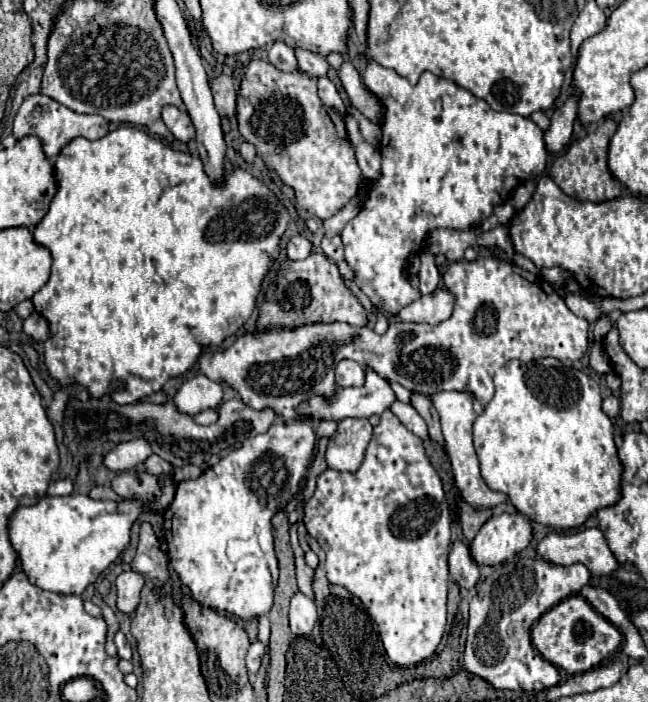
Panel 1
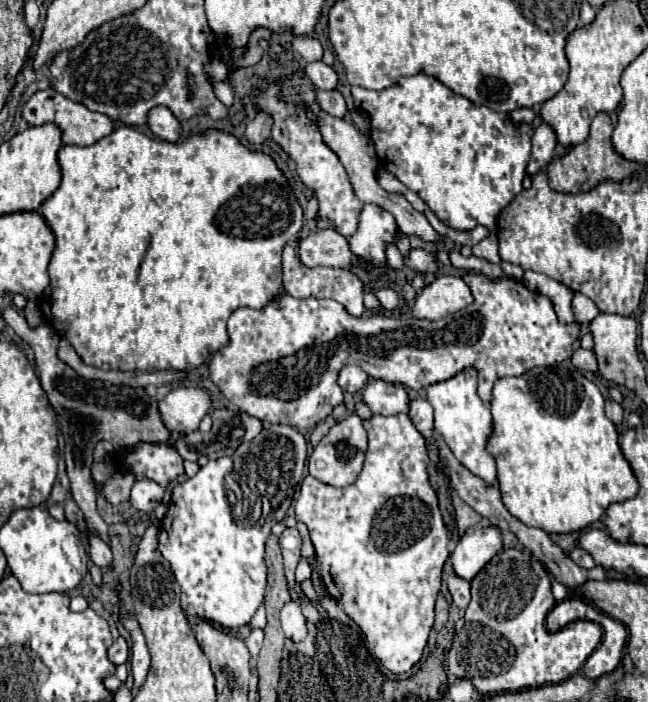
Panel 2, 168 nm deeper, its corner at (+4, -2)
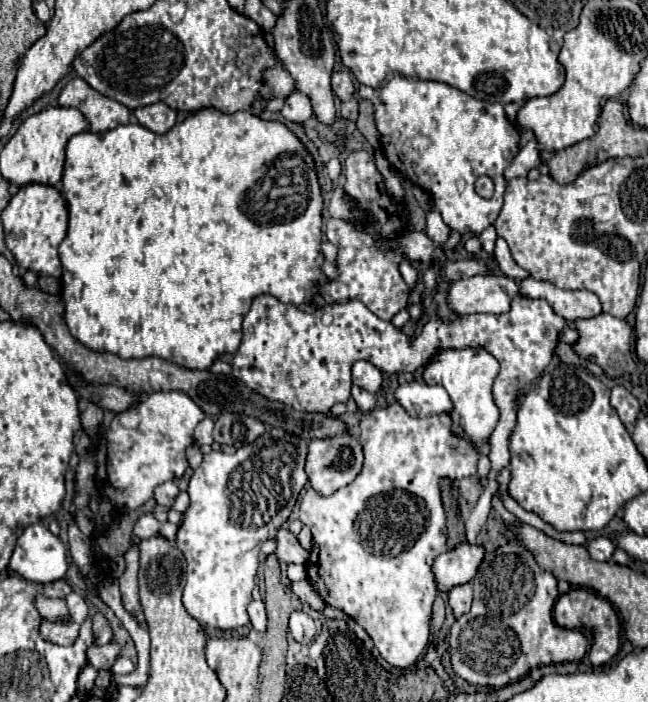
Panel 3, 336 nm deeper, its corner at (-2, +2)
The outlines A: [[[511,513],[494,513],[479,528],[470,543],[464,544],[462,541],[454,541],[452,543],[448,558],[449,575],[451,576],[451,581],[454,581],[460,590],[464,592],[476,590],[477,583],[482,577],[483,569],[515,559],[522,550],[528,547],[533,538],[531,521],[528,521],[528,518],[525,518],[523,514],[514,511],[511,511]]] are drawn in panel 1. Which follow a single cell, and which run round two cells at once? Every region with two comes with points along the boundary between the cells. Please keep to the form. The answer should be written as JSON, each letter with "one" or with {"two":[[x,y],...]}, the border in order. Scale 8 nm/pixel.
{"A":{"two":[[468,544],[471,558],[483,568]]}}

